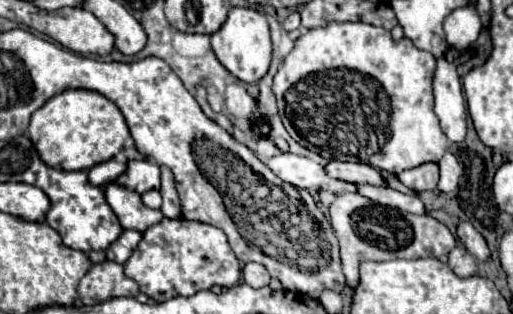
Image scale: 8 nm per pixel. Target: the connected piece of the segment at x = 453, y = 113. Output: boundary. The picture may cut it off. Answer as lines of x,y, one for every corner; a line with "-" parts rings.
437,59
437,69
433,77
433,95
435,95
435,115
439,117
443,133
447,135
449,141
461,143
467,135
467,107
455,63

